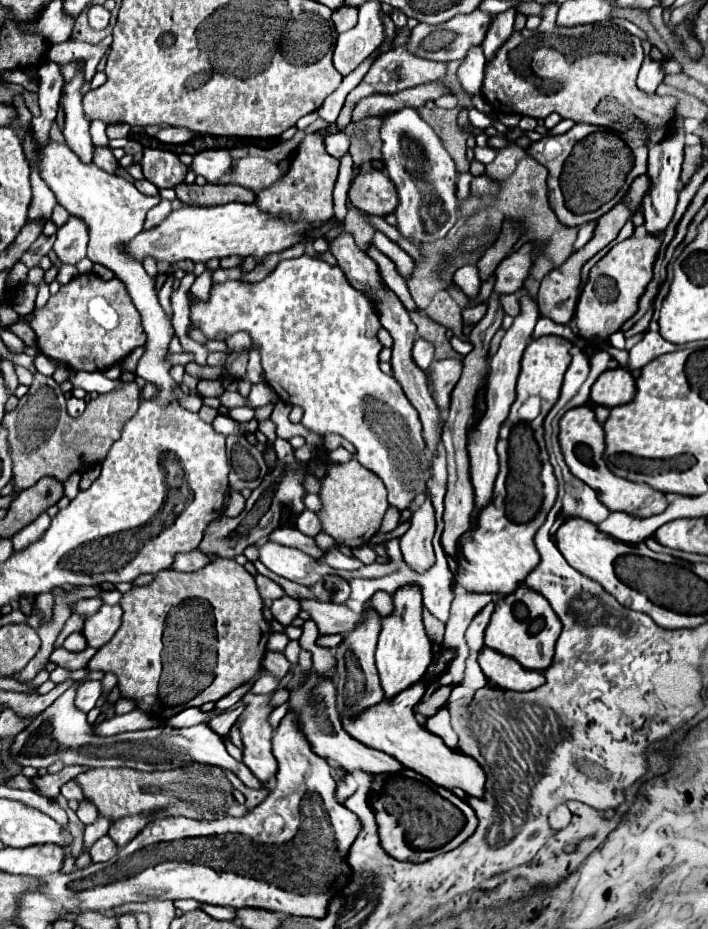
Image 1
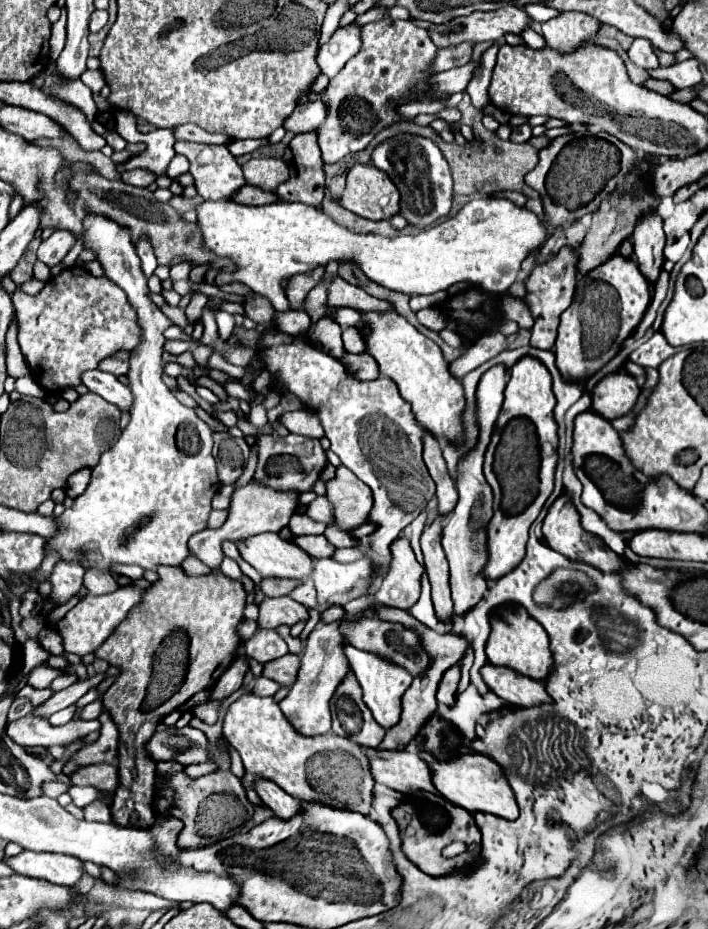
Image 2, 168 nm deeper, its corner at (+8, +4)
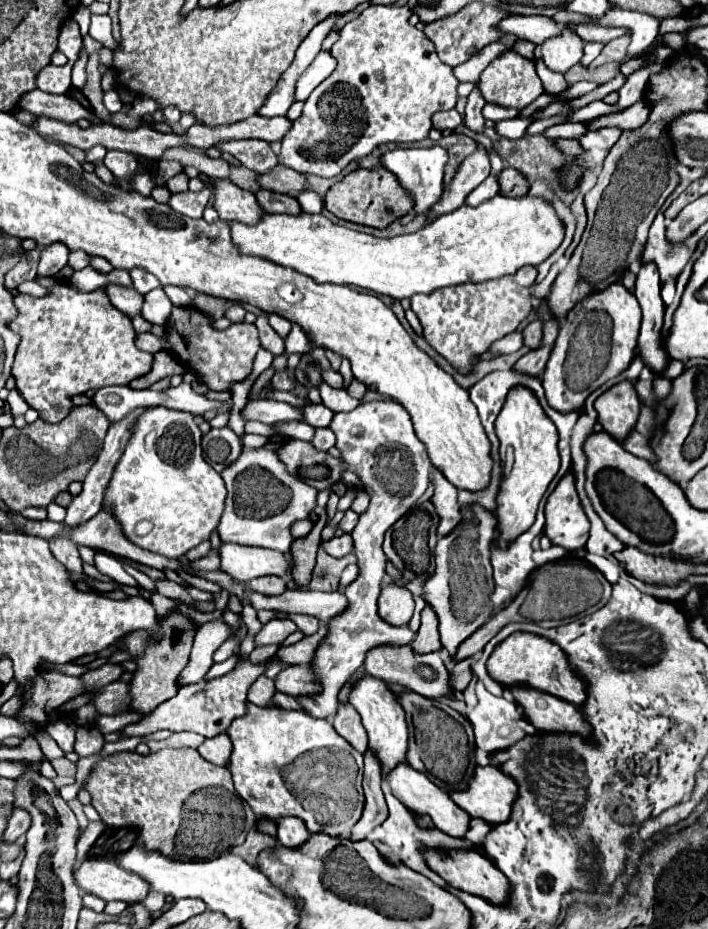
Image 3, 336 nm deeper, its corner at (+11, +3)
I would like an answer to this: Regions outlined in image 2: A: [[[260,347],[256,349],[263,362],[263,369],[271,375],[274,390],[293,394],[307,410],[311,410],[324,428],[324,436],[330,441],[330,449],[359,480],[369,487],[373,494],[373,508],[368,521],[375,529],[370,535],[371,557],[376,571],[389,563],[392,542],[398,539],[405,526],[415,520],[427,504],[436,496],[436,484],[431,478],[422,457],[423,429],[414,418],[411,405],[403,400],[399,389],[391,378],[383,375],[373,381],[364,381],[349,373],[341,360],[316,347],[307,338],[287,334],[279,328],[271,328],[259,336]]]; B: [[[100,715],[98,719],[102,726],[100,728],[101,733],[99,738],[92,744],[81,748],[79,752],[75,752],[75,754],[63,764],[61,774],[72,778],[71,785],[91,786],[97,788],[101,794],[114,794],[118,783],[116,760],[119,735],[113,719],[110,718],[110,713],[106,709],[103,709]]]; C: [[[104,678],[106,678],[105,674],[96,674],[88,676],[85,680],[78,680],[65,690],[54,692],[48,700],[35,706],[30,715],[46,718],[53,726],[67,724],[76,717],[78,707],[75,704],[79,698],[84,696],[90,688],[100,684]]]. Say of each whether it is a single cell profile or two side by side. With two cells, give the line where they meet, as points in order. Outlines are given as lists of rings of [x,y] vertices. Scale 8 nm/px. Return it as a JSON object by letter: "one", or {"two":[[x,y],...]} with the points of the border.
{"A":"one","B":{"two":[[115,764],[91,763],[80,767],[71,777]]},"C":{"two":[[74,704],[72,703],[56,711],[48,719]]}}

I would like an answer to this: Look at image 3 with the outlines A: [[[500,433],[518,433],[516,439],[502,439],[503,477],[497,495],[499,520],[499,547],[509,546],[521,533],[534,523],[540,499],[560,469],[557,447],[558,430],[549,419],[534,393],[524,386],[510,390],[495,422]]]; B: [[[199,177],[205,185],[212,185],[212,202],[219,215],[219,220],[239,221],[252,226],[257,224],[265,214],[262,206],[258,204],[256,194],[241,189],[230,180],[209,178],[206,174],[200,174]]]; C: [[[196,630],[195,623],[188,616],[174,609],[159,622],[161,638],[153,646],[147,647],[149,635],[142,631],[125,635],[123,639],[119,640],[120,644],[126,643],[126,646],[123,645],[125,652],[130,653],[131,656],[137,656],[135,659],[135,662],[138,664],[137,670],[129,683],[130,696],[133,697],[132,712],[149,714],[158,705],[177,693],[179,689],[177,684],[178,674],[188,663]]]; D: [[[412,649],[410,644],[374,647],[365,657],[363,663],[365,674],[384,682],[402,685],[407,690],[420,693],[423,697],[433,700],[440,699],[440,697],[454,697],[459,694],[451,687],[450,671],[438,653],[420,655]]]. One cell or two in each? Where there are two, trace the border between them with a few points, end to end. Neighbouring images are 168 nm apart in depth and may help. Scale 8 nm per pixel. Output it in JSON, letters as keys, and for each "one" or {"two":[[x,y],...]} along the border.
{"A":"one","B":"one","C":"one","D":"one"}

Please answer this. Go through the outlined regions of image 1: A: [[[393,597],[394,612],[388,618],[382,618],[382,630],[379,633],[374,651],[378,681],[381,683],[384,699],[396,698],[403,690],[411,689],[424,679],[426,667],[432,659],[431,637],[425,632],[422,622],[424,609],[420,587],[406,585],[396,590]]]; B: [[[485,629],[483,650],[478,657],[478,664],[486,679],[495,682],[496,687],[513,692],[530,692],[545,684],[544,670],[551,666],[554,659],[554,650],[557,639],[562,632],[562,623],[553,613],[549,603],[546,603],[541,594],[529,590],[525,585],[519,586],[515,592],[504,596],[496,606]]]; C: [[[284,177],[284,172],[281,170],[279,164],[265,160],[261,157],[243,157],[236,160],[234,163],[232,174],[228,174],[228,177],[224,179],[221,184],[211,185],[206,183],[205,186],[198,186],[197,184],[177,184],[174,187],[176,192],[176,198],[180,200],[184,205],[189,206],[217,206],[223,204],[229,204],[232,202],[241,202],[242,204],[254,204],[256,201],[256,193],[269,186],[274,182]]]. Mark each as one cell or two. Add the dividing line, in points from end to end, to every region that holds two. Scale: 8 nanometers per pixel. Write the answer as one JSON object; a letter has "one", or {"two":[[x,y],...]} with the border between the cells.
{"A":"one","B":{"two":[[485,647],[511,657],[526,669],[534,669],[541,673]]},"C":{"two":[[223,182],[236,183],[251,189],[255,193]]}}

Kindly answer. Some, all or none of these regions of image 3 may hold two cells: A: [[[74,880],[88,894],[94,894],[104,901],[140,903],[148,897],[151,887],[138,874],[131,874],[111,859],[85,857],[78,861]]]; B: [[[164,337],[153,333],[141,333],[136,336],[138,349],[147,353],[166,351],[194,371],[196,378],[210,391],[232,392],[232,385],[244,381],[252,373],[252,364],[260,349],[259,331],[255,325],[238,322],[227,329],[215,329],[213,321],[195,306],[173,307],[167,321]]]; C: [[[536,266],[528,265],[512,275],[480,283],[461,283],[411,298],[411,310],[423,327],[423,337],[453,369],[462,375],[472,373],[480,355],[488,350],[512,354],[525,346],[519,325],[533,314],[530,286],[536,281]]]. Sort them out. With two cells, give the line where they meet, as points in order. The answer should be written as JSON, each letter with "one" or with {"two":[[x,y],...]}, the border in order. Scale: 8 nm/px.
{"A":"one","B":"one","C":{"two":[[517,330],[509,332],[496,340],[489,347],[490,349]]}}

